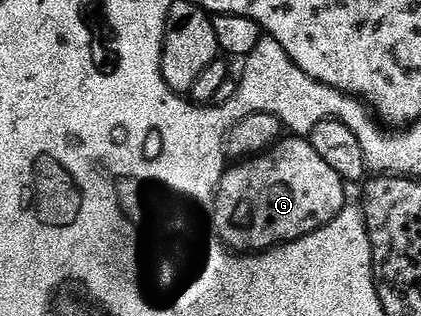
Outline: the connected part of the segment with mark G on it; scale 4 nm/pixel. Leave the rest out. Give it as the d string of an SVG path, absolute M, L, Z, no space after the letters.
M285 138L267 154L226 167L211 216L216 235L226 249L237 254L267 252L327 226L347 207L345 191L345 181L319 158L308 139Z

